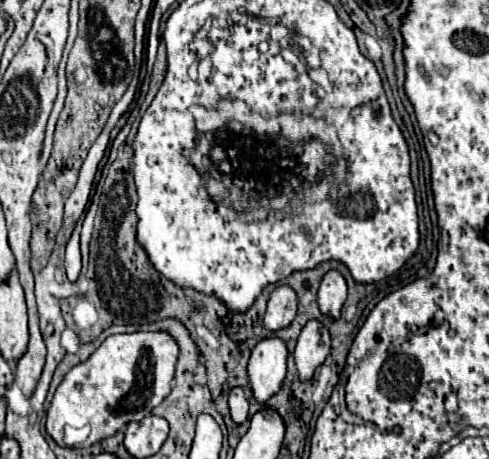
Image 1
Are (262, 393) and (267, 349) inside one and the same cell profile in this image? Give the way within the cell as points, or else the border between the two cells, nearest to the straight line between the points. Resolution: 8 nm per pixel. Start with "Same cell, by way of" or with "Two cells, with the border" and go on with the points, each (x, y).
Same cell, by way of (260, 369)

